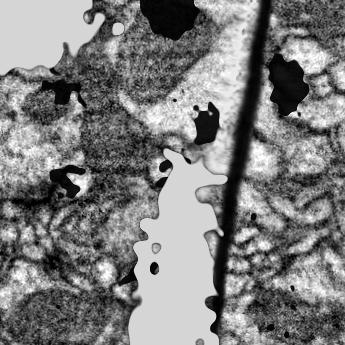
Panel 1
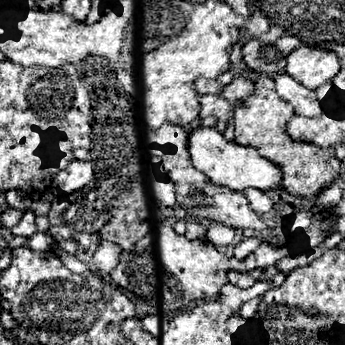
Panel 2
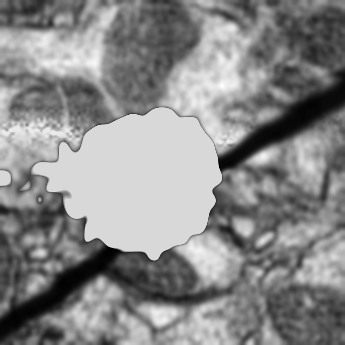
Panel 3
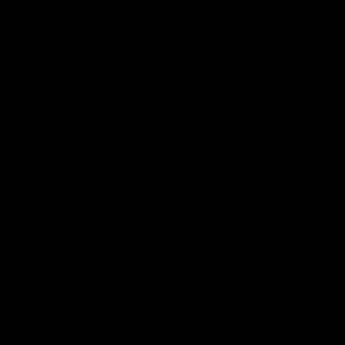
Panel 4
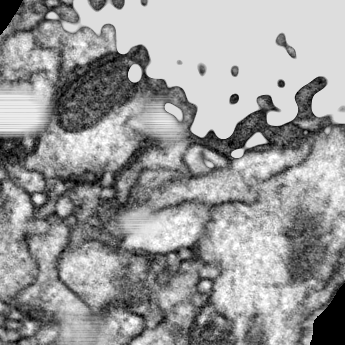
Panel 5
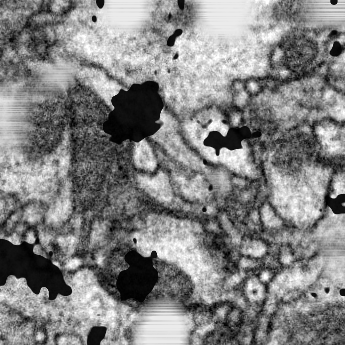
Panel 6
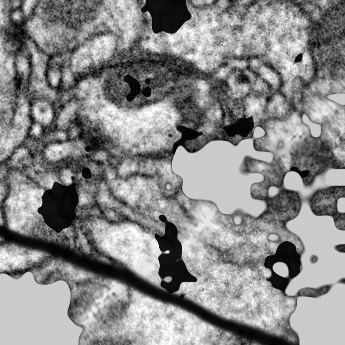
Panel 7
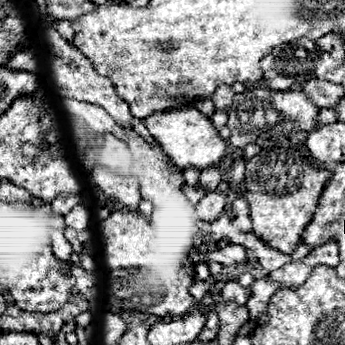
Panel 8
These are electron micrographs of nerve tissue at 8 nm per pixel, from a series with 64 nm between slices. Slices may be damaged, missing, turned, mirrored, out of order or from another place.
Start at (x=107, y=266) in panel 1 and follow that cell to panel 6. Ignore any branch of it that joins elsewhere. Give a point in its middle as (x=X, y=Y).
(x=101, y=230)

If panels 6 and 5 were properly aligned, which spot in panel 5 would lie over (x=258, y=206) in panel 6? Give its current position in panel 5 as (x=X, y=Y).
(x=100, y=229)

